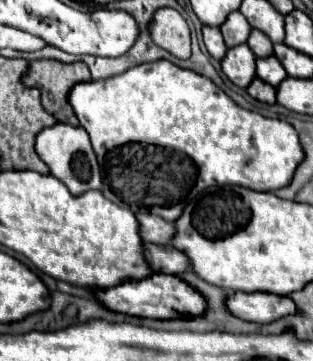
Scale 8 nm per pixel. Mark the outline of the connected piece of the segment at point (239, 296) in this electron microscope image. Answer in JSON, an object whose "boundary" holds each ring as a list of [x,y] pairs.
{"boundary":[[[233,292],[225,298],[225,308],[245,322],[259,324],[269,324],[297,310],[289,296],[273,296],[267,292]]]}

